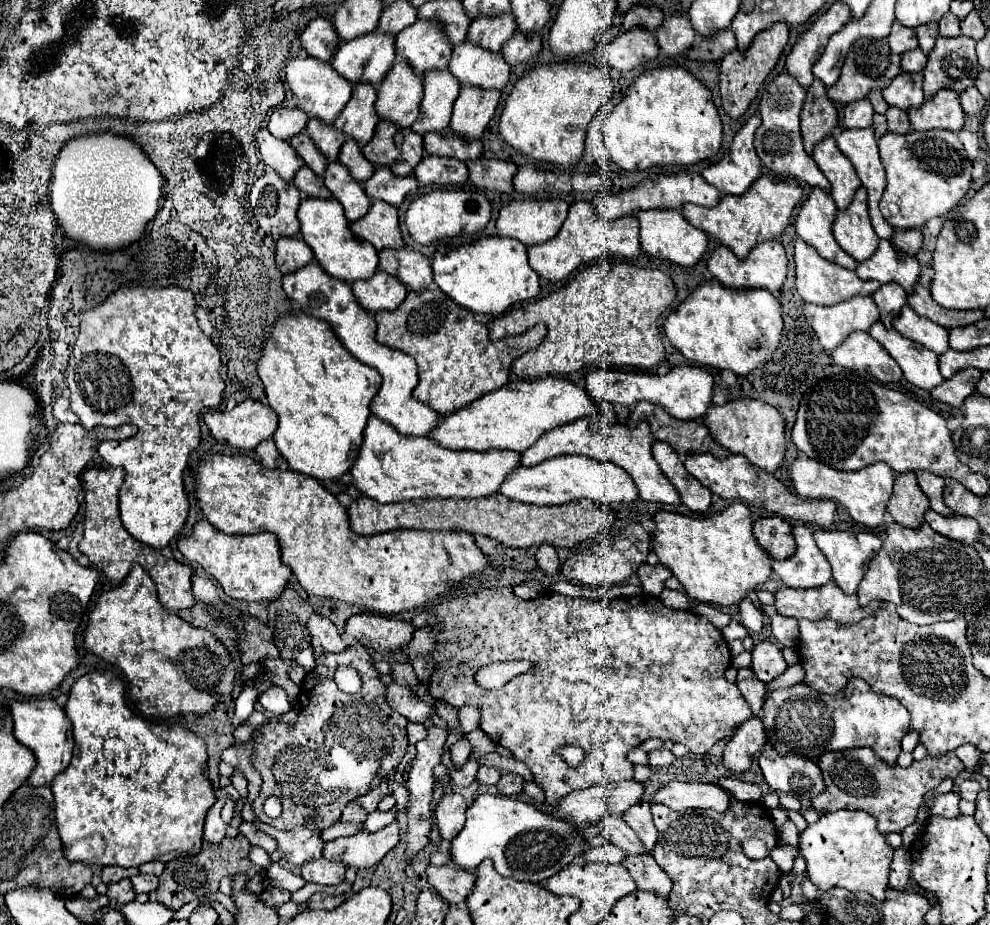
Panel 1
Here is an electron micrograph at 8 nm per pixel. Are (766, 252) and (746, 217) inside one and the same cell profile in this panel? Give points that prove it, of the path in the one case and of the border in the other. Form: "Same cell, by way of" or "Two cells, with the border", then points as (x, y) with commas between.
Two cells, with the border (721, 245), (728, 246), (738, 258), (744, 259), (748, 257), (750, 250), (754, 246), (766, 240), (779, 239)

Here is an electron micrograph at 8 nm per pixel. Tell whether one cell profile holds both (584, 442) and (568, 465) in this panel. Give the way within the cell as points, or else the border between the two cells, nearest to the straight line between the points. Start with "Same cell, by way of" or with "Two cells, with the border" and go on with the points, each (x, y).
Two cells, with the border (529, 466), (536, 466), (536, 464), (540, 464), (544, 460), (568, 454), (579, 454), (588, 458), (595, 458), (599, 461), (611, 462), (616, 466)

